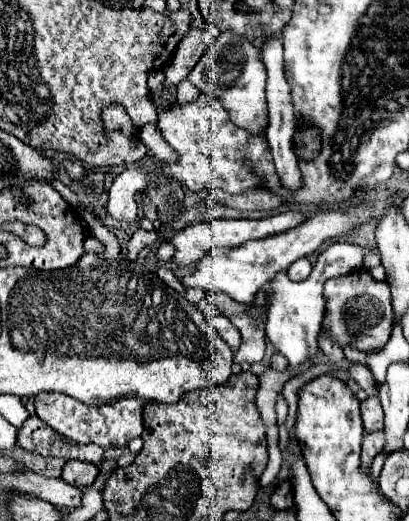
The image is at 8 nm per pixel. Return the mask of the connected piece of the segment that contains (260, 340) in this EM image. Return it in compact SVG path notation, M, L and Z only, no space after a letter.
M207 293L207 299L241 331L243 341L235 353L235 363L261 363L265 353L265 315L247 317L245 311L249 305L235 305L235 301L231 301L231 297L223 297L223 293Z

